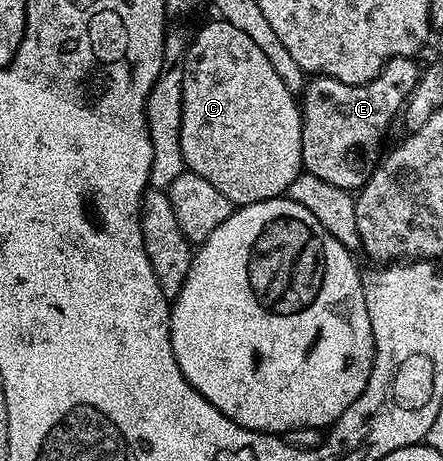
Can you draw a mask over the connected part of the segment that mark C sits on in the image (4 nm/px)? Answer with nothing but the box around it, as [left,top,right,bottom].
[180,18,302,206]

